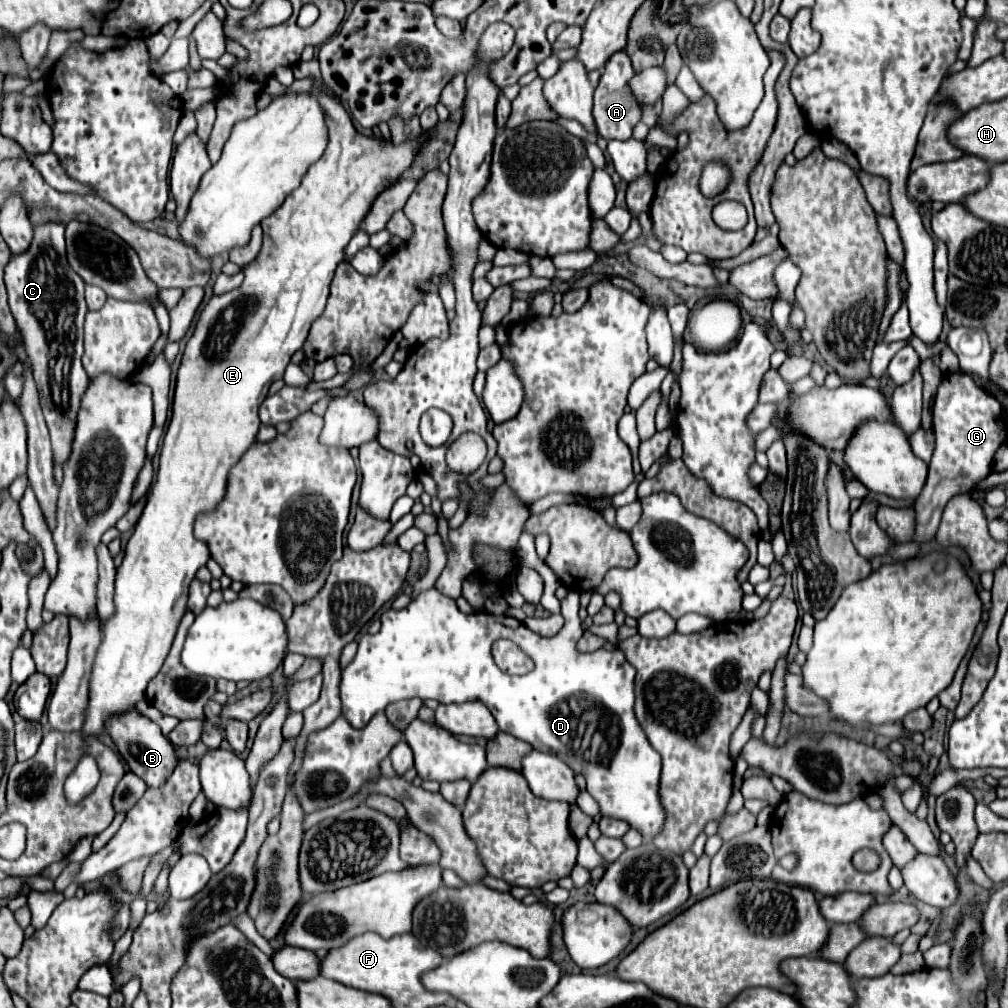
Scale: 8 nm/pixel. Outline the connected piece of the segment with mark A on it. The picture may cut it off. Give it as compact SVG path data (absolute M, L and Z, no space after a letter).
M624 51L614 53L610 61L604 65L604 73L594 91L594 119L596 119L598 135L604 139L620 139L620 141L630 139L634 125L640 121L640 103L634 99L630 89L632 77L634 77L634 71Z

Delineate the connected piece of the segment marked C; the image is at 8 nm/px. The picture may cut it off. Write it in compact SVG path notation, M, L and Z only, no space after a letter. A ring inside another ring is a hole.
M46 221L34 225L30 247L10 257L4 281L8 289L8 305L24 337L30 365L34 365L34 381L40 395L40 407L50 429L54 463L62 467L70 457L82 393L86 393L86 383L90 383L80 361L84 353L82 325L88 313L84 301L84 281L68 265L64 223Z

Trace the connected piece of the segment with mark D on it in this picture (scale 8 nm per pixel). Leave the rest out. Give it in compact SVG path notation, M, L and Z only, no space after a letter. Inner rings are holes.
M436 588L426 589L426 591L420 591L416 595L416 599L410 601L410 605L406 609L400 609L400 611L386 611L382 615L382 629L376 633L376 635L364 635L360 641L358 641L358 653L356 657L352 659L352 663L342 671L342 681L340 681L340 699L342 699L342 717L356 729L362 729L376 713L384 711L386 705L394 703L394 701L402 701L402 699L412 699L412 697L420 697L420 699L436 699L438 703L466 703L466 701L482 701L490 713L494 715L500 731L506 731L506 733L512 733L514 737L530 743L532 747L540 749L540 751L548 751L548 753L554 753L558 755L560 759L566 761L566 765L574 771L574 773L582 773L588 787L586 791L598 801L600 805L600 815L606 815L606 817L614 817L614 819L624 819L630 823L632 829L636 829L638 833L642 833L644 841L646 843L652 843L654 837L662 831L664 827L664 819L666 819L666 811L660 803L660 755L648 745L648 739L644 735L644 731L640 729L642 725L638 723L636 715L634 715L634 677L636 677L636 669L626 661L624 653L620 649L616 651L606 651L606 649L598 649L594 653L580 653L574 649L576 641L582 637L582 627L580 627L580 617L578 617L578 607L580 607L580 593L578 591L572 591L568 589L568 595L562 599L562 615L566 619L564 627L560 629L558 635L550 637L550 639L544 639L536 633L532 633L530 629L526 629L524 623L512 619L512 617L506 617L506 615L492 615L492 613L462 613L458 607L456 607L456 601L438 593ZM496 639L514 639L514 643L518 643L518 647L534 661L534 671L526 673L526 675L504 675L492 655L490 655L490 647Z

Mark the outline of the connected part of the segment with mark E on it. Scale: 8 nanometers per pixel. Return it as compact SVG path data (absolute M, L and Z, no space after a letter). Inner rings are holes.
M316 83L308 93L318 99L324 111L328 147L324 155L308 167L300 187L288 193L286 201L270 217L262 219L260 225L264 231L264 243L254 263L244 267L244 283L234 291L214 295L210 299L184 349L172 403L172 419L160 449L158 473L126 545L124 561L116 573L114 613L102 625L102 641L90 673L90 697L80 731L84 741L88 741L88 737L100 739L106 733L110 717L134 709L144 699L150 679L158 675L174 641L178 623L188 609L186 601L190 581L210 559L210 551L204 541L194 537L194 521L202 513L212 513L226 495L226 475L256 441L260 429L258 409L268 395L268 387L276 379L282 379L292 355L304 345L310 323L324 311L334 269L340 261L344 261L344 247L358 231L358 225L372 201L384 191L384 181L390 179L396 183L402 171L410 167L418 145L426 139L426 135L420 135L416 141L392 145L364 137L354 129L350 115L336 97L326 95Z

